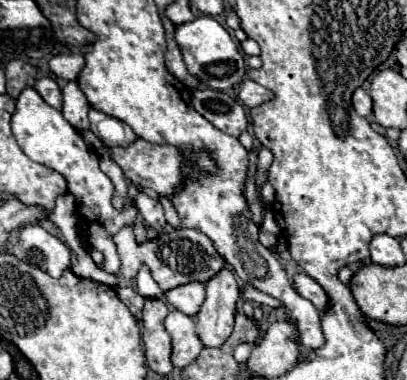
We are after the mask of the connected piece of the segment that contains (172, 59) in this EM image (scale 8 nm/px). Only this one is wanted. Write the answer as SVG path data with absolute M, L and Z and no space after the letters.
M166 20L164 28L166 28L166 44L168 44L168 50L166 50L166 68L168 68L180 82L184 82L188 88L198 88L200 82L198 82L192 74L188 74L188 70L184 68L184 58L180 56L180 48L178 48L178 44L176 44L176 40L174 40L174 26Z

